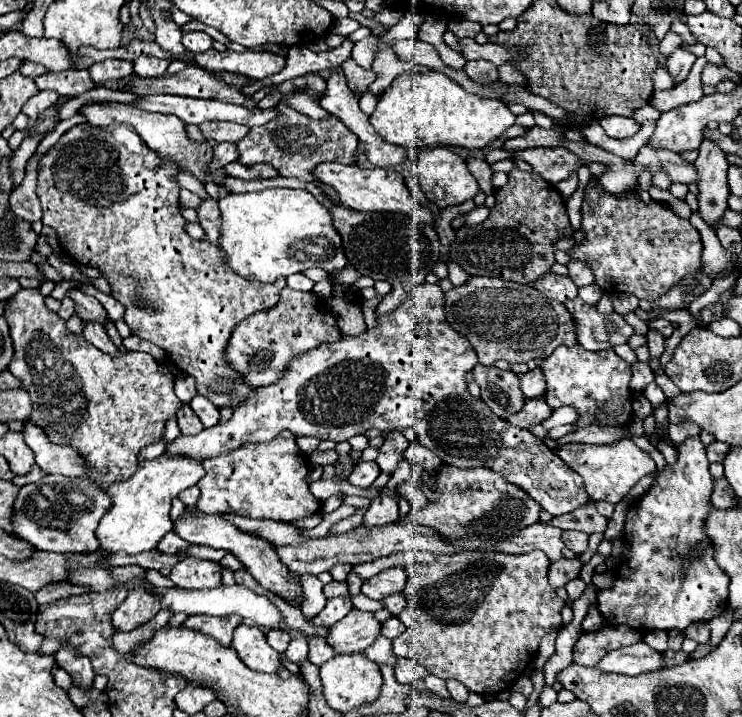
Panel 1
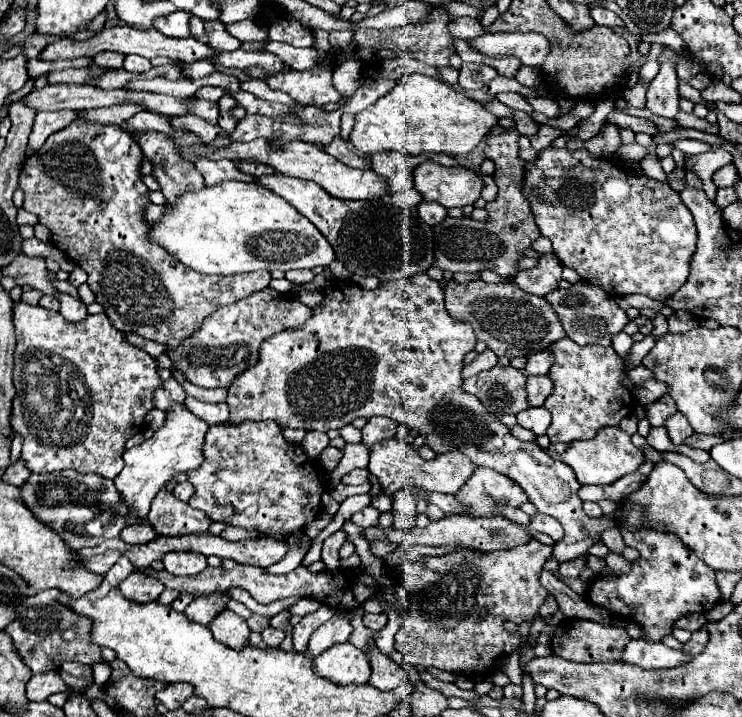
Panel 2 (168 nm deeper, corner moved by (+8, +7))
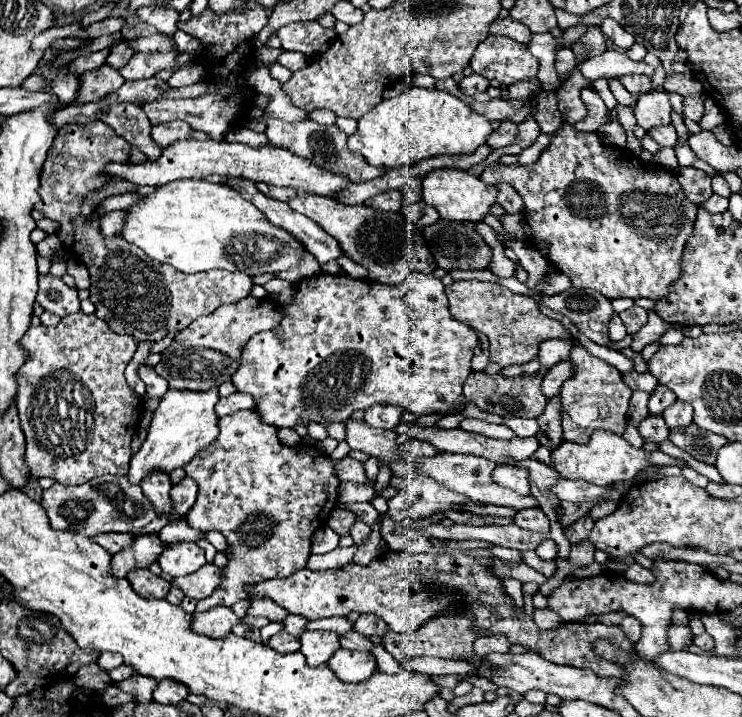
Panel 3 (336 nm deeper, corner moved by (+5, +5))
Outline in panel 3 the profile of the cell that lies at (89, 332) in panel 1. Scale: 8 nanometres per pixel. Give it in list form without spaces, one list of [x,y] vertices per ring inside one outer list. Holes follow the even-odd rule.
[[[38,274],[38,294],[36,302],[58,316],[68,316],[80,310],[78,292],[62,282],[54,274]]]

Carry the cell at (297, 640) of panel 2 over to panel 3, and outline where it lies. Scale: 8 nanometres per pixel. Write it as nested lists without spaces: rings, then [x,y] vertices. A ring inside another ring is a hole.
[[[288,614],[288,616],[282,620],[282,626],[284,626],[284,630],[290,632],[292,636],[300,638],[300,634],[304,632],[304,624],[306,624],[306,622],[308,622],[308,620],[302,618],[302,616],[298,616],[298,614]]]

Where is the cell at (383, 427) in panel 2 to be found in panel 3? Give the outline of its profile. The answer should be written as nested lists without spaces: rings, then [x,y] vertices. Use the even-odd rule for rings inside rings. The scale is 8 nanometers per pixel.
[[[378,404],[370,406],[364,412],[364,422],[372,428],[382,428],[382,430],[392,430],[402,416],[402,406],[390,406],[390,404]]]

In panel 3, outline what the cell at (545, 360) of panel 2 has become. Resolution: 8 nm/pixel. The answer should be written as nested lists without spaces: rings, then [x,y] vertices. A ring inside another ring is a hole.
[[[552,338],[552,340],[542,342],[540,354],[538,354],[540,364],[552,368],[554,364],[558,364],[558,362],[562,362],[562,360],[566,360],[570,356],[572,346],[574,346],[572,338]]]

